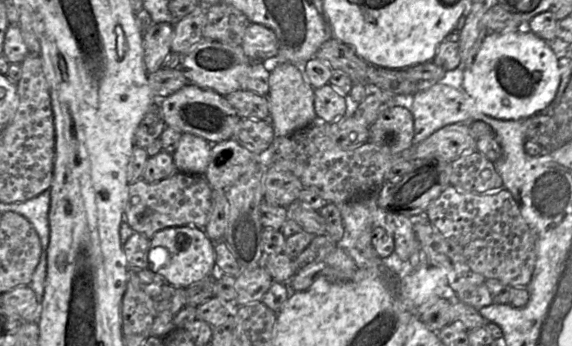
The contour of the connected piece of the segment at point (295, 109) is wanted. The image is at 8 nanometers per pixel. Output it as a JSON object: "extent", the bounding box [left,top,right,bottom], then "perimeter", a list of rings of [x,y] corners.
{"extent":[267,63,317,137],"perimeter":[[[283,63],[270,71],[269,93],[267,95],[269,120],[275,137],[290,135],[317,121],[314,110],[314,88],[305,77],[302,69],[291,63]]]}

